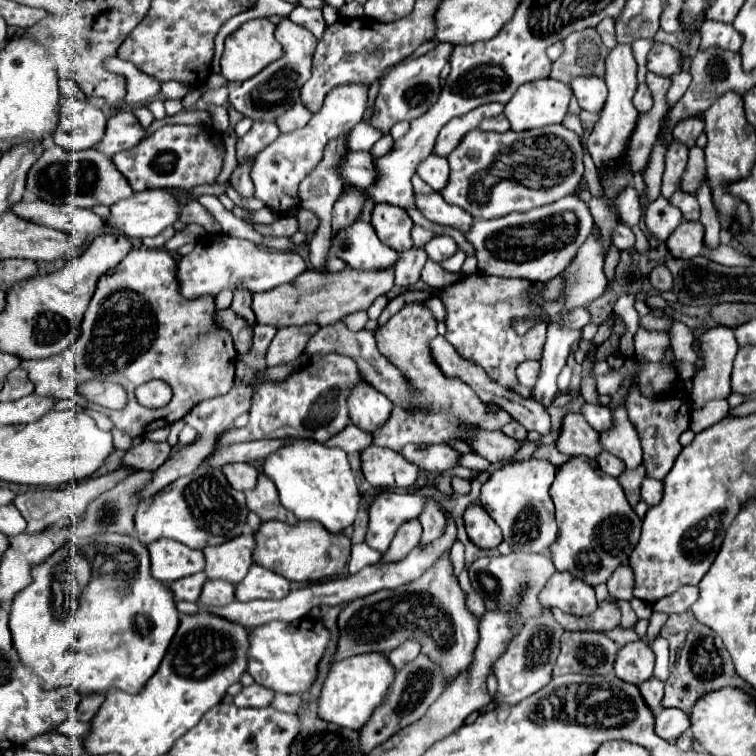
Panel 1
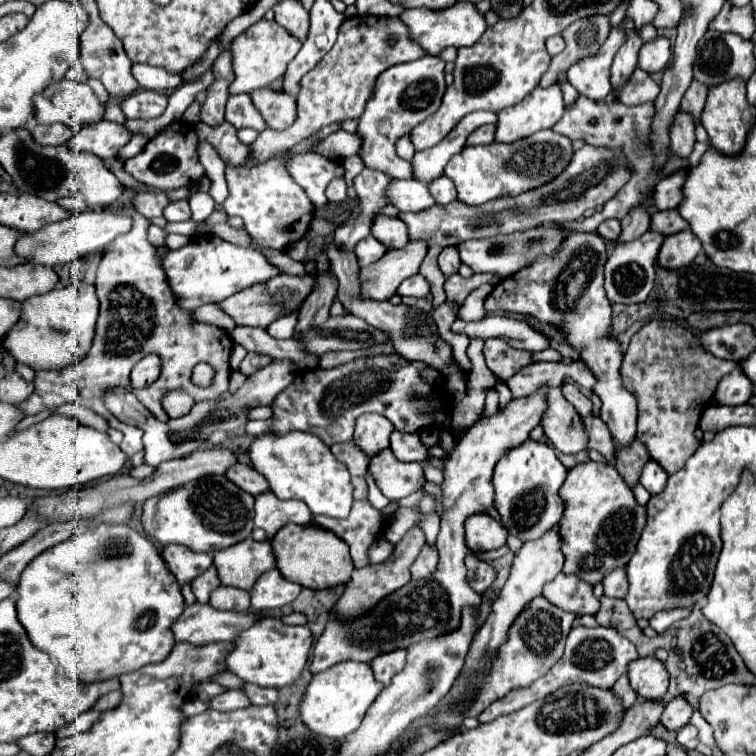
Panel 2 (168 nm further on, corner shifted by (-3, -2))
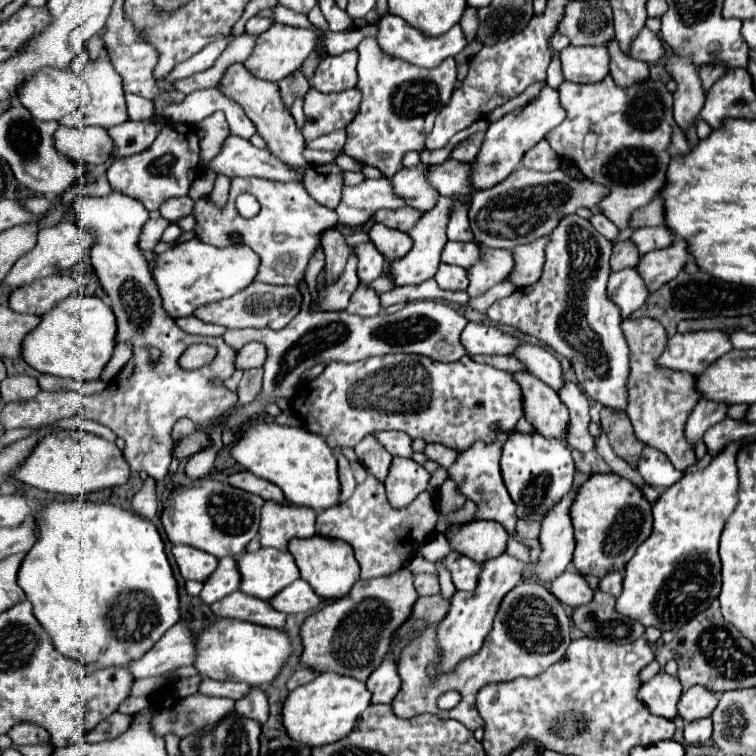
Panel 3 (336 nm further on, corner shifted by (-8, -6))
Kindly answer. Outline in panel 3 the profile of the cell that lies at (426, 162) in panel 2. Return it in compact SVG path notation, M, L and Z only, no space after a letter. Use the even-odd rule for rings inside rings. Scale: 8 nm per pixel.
M420 162L418 166L402 168L392 178L396 194L400 194L408 206L418 208L418 210L430 210L432 206L436 206L436 198L440 198L440 194L428 182L430 168L432 168L432 164Z

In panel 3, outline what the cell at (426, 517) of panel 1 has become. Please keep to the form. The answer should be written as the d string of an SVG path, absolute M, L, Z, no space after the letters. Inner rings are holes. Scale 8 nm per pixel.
M418 574L418 576L414 578L414 588L416 588L418 596L438 594L438 592L440 592L438 576L436 576L436 574Z

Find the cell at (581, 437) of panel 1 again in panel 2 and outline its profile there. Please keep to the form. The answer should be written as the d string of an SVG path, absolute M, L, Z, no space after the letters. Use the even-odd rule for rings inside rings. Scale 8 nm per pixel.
M553 388L547 392L547 410L541 416L541 426L545 430L547 440L555 446L555 450L561 450L563 454L577 454L587 448L587 434L583 434L583 422L577 410L563 398L559 388Z

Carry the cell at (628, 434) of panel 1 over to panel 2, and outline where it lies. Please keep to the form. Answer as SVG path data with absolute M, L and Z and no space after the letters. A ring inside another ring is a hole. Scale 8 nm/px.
M571 232L565 236L563 244L551 254L551 256L539 256L531 266L511 274L511 278L501 280L489 298L485 300L485 310L487 312L515 312L515 314L527 314L537 318L539 322L551 324L559 328L565 334L565 342L579 352L579 360L593 372L595 376L595 386L593 392L601 398L601 420L607 424L611 430L611 436L619 444L629 444L635 438L637 430L637 404L635 396L629 394L623 386L621 380L621 362L623 362L623 352L621 344L615 336L611 336L611 302L605 296L603 290L603 266L607 262L607 246L605 240L599 238L595 232Z

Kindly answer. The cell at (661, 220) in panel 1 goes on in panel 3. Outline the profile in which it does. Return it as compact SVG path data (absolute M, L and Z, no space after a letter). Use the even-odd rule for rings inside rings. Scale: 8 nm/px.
M636 268L618 270L616 274L610 274L608 298L620 308L624 318L628 318L640 306L644 306L648 296L650 296L650 290L646 282L640 278Z

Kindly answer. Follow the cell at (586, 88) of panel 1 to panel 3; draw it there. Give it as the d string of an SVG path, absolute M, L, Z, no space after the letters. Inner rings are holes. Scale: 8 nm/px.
M568 46L560 52L564 80L580 84L602 82L608 70L608 50L604 46Z

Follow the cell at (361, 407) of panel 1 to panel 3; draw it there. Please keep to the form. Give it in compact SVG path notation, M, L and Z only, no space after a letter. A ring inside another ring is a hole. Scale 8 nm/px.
M368 434L356 448L354 452L358 454L360 464L374 474L378 480L384 480L390 468L390 460L392 454L388 454L388 450L384 450L384 446L380 446L380 440L376 440L374 434Z

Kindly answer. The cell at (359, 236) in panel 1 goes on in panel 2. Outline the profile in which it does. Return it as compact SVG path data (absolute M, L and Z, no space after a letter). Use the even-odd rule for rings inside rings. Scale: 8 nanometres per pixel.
M373 236L363 238L363 242L359 242L355 246L355 256L359 260L359 266L369 266L369 264L377 262L385 252L387 252L387 248Z

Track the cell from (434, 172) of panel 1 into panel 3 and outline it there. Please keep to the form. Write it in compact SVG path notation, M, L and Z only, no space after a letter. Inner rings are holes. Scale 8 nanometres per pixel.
M454 198L452 202L452 214L448 220L448 240L472 242L472 232L468 224L468 206L464 206L460 198Z

